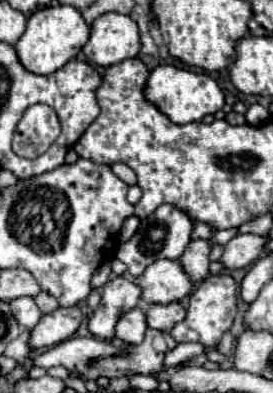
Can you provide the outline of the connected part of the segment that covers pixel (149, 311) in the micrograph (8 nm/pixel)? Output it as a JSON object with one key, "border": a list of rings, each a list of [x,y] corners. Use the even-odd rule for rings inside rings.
{"border":[[[151,303],[145,309],[147,315],[147,325],[151,329],[159,329],[159,331],[171,331],[175,323],[185,319],[185,309],[181,303],[169,303],[169,305],[159,305],[159,303]]]}

